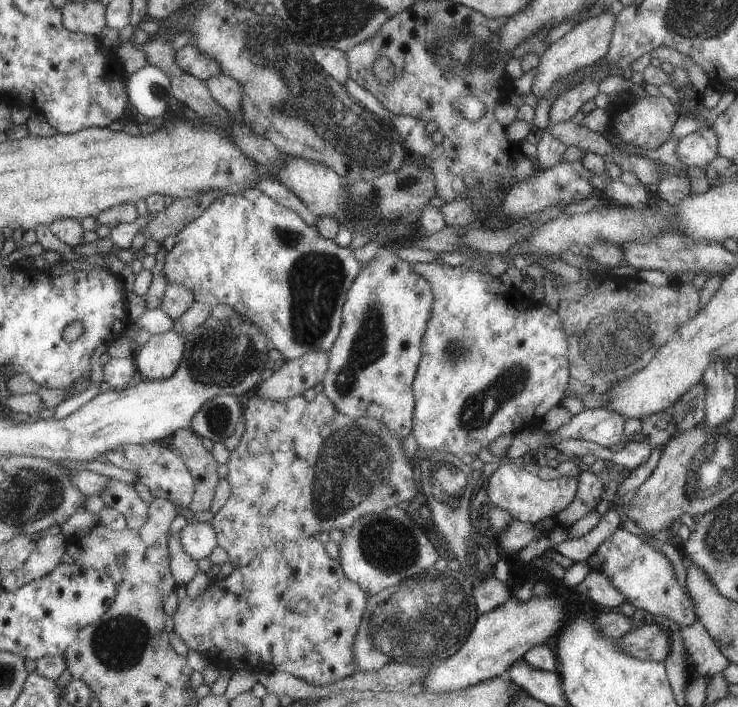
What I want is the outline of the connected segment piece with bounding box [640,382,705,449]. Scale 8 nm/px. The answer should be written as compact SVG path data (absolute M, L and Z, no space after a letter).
M703 383L692 384L672 405L648 414L640 420L641 434L650 448L662 446L679 431L699 426L704 420L705 387Z

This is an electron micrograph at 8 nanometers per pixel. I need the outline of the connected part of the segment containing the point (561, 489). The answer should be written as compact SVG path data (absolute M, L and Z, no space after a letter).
M508 460L501 461L498 468L491 473L486 487L491 505L506 510L515 521L532 524L543 518L555 519L556 514L573 500L576 490L576 477L560 475L558 478L542 480Z

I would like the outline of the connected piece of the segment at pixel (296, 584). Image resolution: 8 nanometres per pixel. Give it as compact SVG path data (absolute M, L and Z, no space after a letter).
M308 536L286 543L275 543L261 549L247 565L235 567L222 579L215 579L209 582L207 588L193 598L183 594L178 599L178 605L173 613L172 630L185 642L188 650L203 653L205 656L215 656L215 666L229 666L234 672L237 667L257 668L257 670L283 671L295 678L304 680L306 683L315 686L331 685L349 677L357 672L357 662L354 658L354 646L357 632L359 632L360 618L364 614L368 596L357 583L350 581L344 573L343 567L338 561L329 557L324 549L324 544L316 536Z

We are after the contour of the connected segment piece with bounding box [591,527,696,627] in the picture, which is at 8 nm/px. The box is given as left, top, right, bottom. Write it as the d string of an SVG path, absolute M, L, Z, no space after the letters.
M617 527L595 548L593 554L598 562L595 570L603 573L623 596L625 602L635 608L643 608L652 616L665 616L679 627L692 625L696 621L696 611L692 600L685 596L673 574L671 563L665 555L651 550L638 536Z

